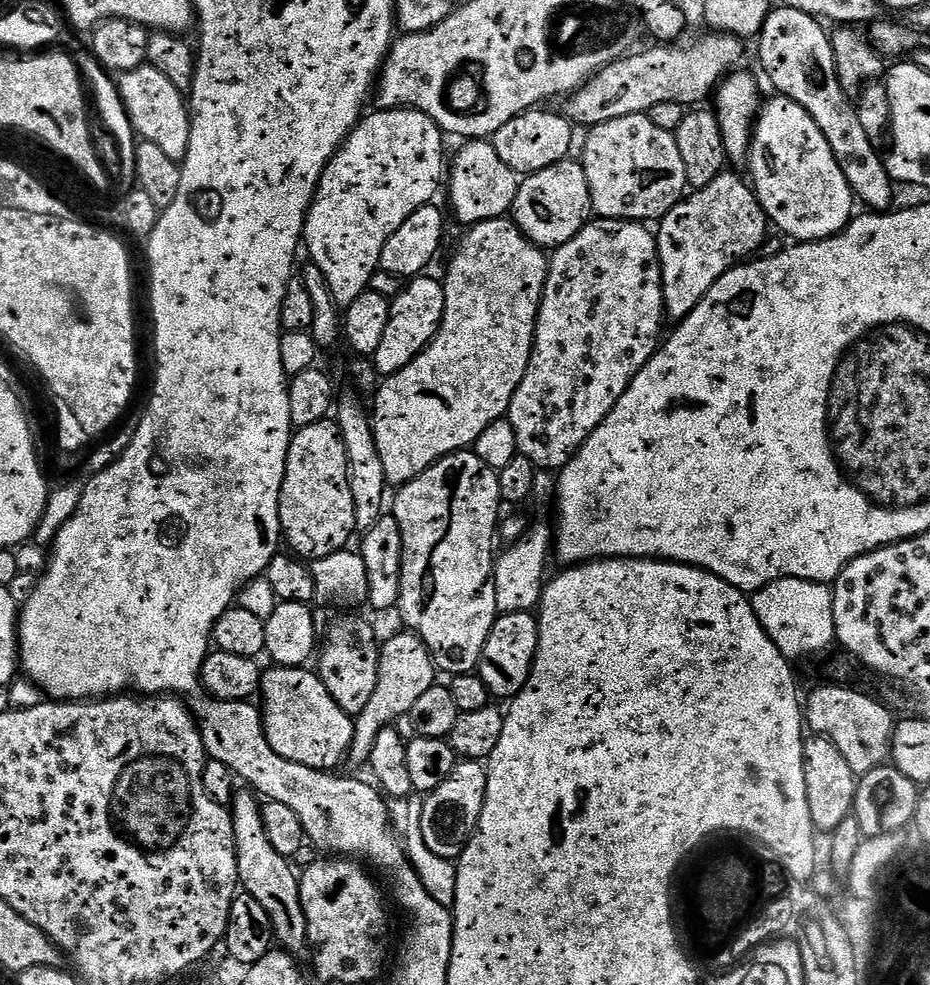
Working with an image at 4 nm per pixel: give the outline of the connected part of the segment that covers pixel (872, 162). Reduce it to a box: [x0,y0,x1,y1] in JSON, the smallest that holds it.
[758,10,897,213]

